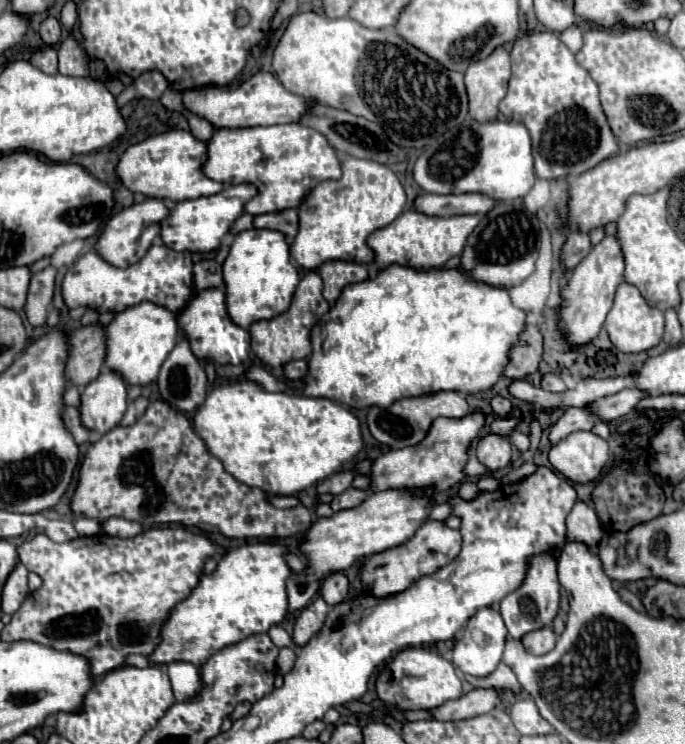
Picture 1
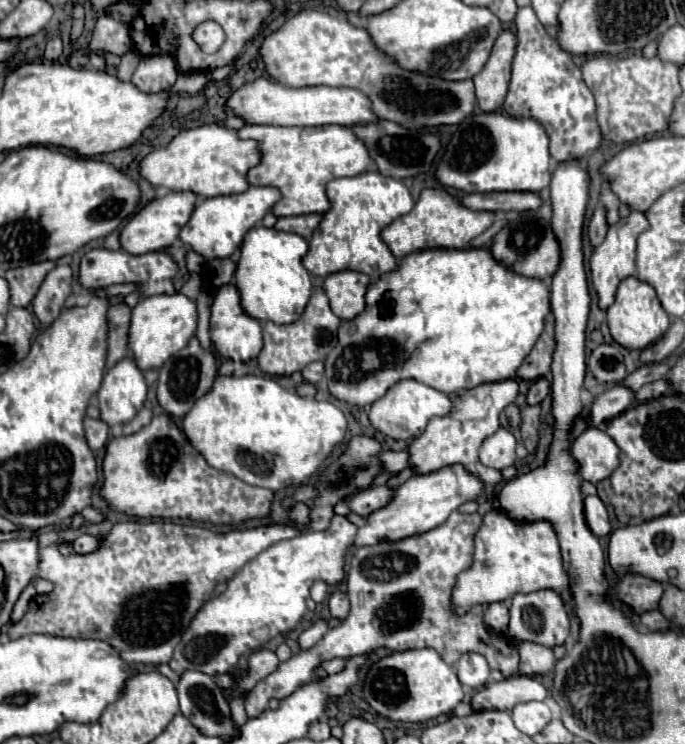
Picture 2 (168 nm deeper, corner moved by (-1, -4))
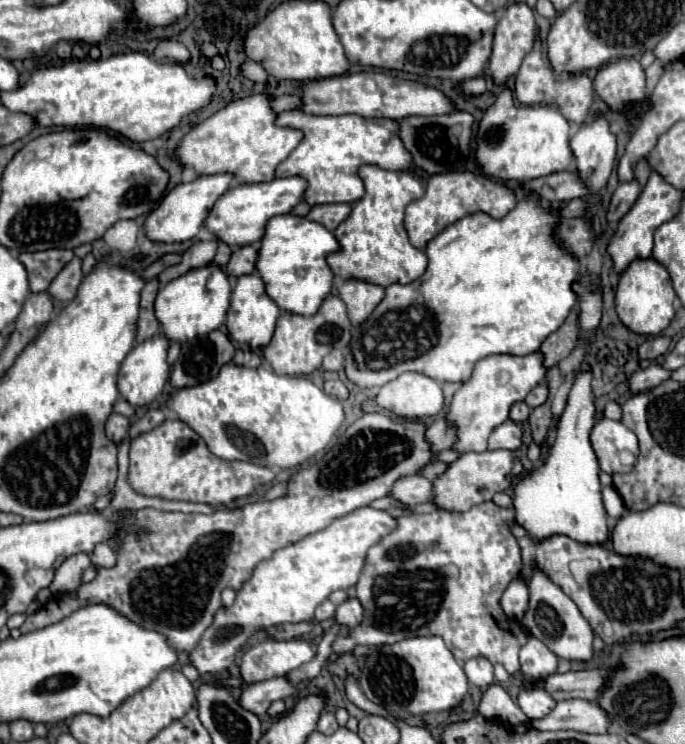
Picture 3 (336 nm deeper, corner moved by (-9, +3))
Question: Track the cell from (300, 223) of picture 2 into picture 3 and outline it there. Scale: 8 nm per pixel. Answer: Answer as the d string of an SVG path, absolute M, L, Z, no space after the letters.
M331 203L331 205L315 205L307 219L325 225L329 231L335 231L339 223L343 223L351 213L349 203Z

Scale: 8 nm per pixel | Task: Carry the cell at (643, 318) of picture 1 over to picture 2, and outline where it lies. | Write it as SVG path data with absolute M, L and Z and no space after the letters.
M629 276L617 288L615 304L607 310L607 324L609 324L609 332L613 340L619 346L627 350L643 350L645 346L653 344L657 338L661 338L667 332L669 316L661 308L655 296L655 290L649 284L637 280L635 276Z

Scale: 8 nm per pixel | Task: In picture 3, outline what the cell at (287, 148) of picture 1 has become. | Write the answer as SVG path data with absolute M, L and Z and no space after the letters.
M283 111L277 125L301 129L305 139L291 151L291 155L277 167L277 177L299 175L305 177L309 187L305 201L319 203L355 203L365 195L359 167L363 163L377 163L383 169L411 171L413 159L397 135L395 119L365 119L359 115L309 115L303 111Z

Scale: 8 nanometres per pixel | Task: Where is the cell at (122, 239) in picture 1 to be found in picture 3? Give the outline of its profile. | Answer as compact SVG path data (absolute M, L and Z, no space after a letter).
M219 173L219 175L201 175L191 183L177 185L163 197L159 207L155 211L151 211L151 215L147 217L147 221L145 221L147 237L151 241L165 241L165 243L193 239L199 233L201 225L205 223L205 219L211 211L209 207L215 205L215 201L231 187L231 183L233 183L231 173Z

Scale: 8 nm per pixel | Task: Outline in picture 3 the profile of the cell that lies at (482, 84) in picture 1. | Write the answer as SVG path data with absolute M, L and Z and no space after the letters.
M511 3L495 27L491 53L491 77L495 83L507 83L523 57L535 45L535 11L527 3Z

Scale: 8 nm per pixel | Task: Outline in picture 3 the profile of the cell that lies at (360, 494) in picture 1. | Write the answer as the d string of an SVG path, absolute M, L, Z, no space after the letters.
M415 475L415 477L403 477L395 483L391 497L407 503L407 505L419 505L429 499L433 499L433 481Z

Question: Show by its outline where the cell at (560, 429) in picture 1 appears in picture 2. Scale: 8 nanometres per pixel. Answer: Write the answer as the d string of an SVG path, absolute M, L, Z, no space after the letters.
M613 386L611 390L595 398L585 422L589 428L597 428L601 422L609 422L617 414L625 412L631 404L633 404L633 392L625 386Z

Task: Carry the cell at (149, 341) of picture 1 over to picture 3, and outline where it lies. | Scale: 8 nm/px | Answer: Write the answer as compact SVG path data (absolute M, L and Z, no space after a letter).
M209 263L195 267L185 275L169 281L155 299L155 315L163 325L163 335L171 341L191 341L207 335L225 323L231 305L231 281L225 269Z

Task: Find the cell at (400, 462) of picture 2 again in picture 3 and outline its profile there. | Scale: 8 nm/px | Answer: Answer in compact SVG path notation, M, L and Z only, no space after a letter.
M439 417L439 419L429 423L425 437L427 437L427 441L431 443L433 449L445 451L445 449L451 449L455 445L457 429L453 425L449 425L449 421L445 417Z

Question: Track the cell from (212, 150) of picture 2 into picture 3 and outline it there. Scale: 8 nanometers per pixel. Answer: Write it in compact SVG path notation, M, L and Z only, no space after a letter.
M257 93L245 99L237 99L193 127L181 141L177 157L183 167L193 167L199 175L233 173L237 183L261 183L273 181L277 165L299 145L303 131L291 127L279 127L275 123L273 99L265 93Z

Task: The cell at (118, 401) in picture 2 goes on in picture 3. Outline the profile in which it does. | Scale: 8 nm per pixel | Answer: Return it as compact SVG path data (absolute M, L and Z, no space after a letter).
M155 335L153 339L145 339L143 343L137 343L133 351L125 357L119 369L119 393L125 397L131 405L147 405L151 403L165 387L169 379L169 363L167 363L167 349L169 339L165 335Z

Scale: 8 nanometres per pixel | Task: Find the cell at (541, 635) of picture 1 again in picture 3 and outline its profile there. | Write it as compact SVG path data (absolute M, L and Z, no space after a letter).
M529 637L529 641L521 647L519 651L519 661L521 661L521 673L525 677L549 677L557 671L557 655L549 651L539 639Z

